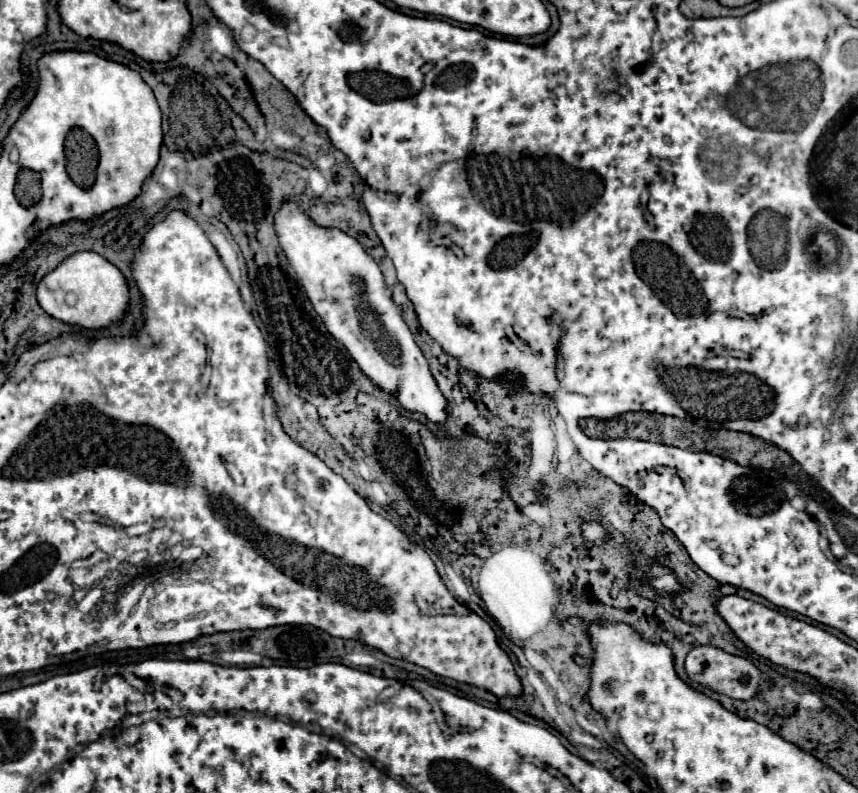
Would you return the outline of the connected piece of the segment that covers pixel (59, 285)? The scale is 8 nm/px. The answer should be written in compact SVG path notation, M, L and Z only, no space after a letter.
M84 251L68 257L52 273L48 273L38 283L36 297L40 307L50 317L66 325L84 329L106 329L126 315L130 305L130 287L116 265L112 265L98 253Z

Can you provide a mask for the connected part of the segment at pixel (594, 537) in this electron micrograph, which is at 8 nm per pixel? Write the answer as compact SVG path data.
M586 523L582 525L582 535L588 539L588 541L602 541L606 537L606 531L600 527L600 523Z

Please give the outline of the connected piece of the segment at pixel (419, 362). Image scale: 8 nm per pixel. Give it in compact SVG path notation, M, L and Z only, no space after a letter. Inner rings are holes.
M284 203L276 213L274 225L314 311L322 317L328 333L348 349L362 373L384 393L394 395L402 409L422 413L434 425L446 425L448 399L432 377L428 361L414 343L398 307L386 295L384 277L376 261L354 237L340 229L314 225L296 203Z

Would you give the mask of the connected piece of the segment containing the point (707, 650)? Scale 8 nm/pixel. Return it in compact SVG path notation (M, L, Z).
M694 647L688 655L686 655L686 661L684 661L684 669L690 677L692 683L696 685L704 685L716 693L722 693L726 697L732 697L732 699L752 699L758 691L758 685L762 681L762 673L758 667L754 667L748 659L742 659L742 657L736 657L736 655L730 655L722 649L716 649L716 647Z

